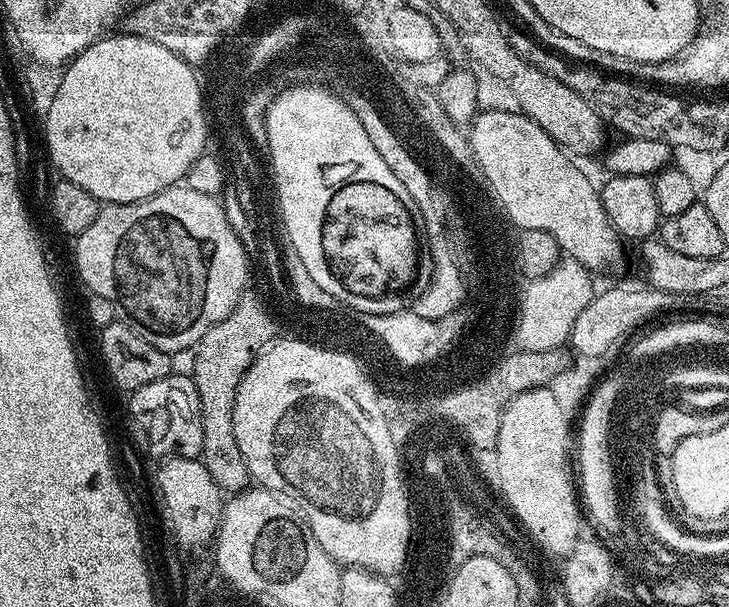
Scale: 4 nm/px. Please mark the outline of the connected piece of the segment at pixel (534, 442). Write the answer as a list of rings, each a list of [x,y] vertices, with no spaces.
[[[548,386],[528,389],[513,397],[500,413],[500,429],[494,449],[496,472],[500,475],[500,492],[509,510],[524,523],[525,530],[538,543],[544,544],[549,540],[560,558],[567,557],[576,548],[580,540],[580,512],[582,516],[574,468],[568,465],[568,422],[570,416],[558,406]]]

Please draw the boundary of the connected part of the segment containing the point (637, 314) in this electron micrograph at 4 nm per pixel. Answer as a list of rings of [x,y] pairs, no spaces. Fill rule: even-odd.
[[[620,284],[617,288],[608,288],[605,292],[597,291],[591,302],[578,314],[577,321],[572,327],[570,337],[570,348],[577,352],[577,357],[600,358],[601,352],[605,350],[607,343],[615,346],[626,342],[636,333],[639,333],[647,320],[668,312],[682,304],[681,297],[670,294],[666,290],[658,290],[651,286],[639,288],[636,284]],[[637,331],[637,332],[636,332]]]

